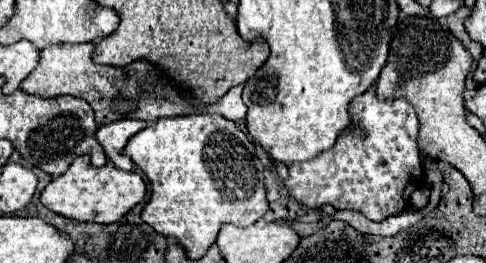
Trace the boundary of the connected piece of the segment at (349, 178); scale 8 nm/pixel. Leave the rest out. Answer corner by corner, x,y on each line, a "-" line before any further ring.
376,84
370,86
362,96
358,96
350,104
350,118
354,122
354,128
342,134
342,138
338,138
330,150
318,154
316,158
290,164
288,166
290,176
286,178
284,184
290,196
308,208
320,208
324,204
332,204
336,210
356,210
364,214
368,220
382,222
388,216
404,212
410,204
410,190
414,192
416,188
422,186
424,170
420,164
420,150
416,144
418,118
410,102
404,98
380,100
376,96

